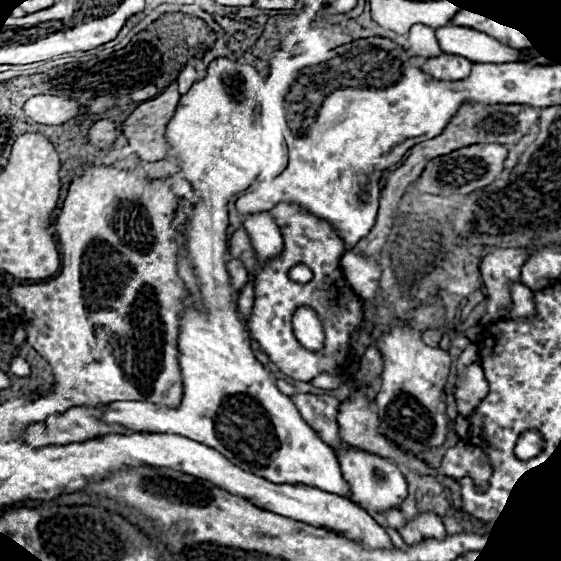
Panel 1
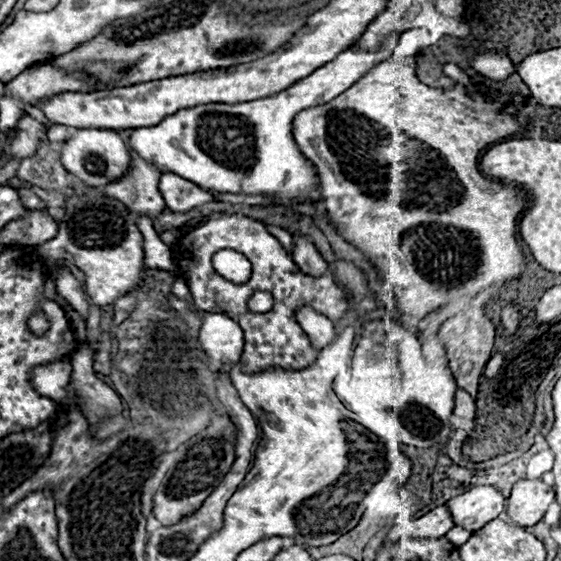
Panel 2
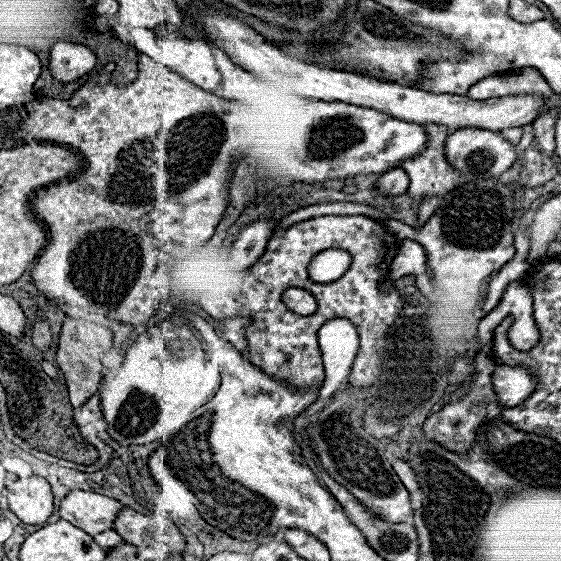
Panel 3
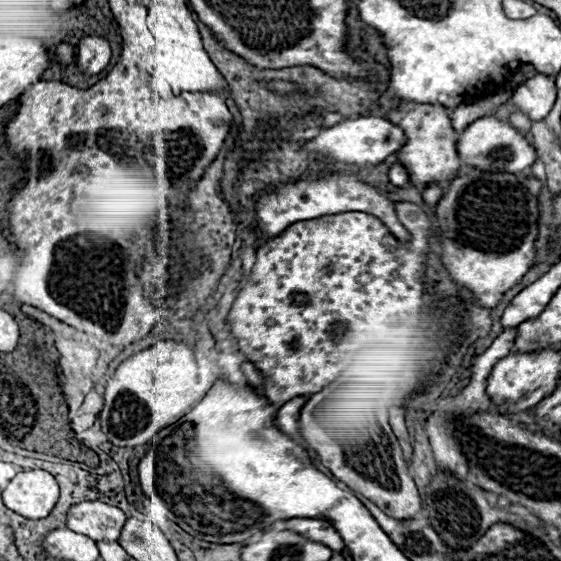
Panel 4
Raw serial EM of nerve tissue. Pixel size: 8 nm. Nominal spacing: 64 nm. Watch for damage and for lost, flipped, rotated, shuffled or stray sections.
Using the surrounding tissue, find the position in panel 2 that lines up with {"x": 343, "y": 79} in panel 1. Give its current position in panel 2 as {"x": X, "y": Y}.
{"x": 340, "y": 488}

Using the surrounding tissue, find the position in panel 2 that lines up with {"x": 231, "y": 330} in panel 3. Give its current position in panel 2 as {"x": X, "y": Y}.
{"x": 322, "y": 337}

